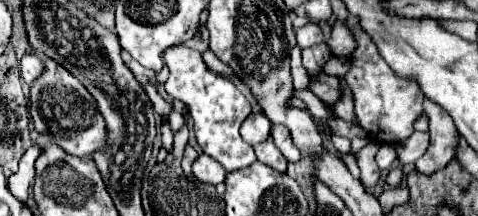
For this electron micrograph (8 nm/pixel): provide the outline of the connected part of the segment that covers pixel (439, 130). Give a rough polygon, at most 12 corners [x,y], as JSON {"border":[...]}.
{"border":[[430,99],[430,147],[414,165],[432,175],[454,159],[460,133]]}

